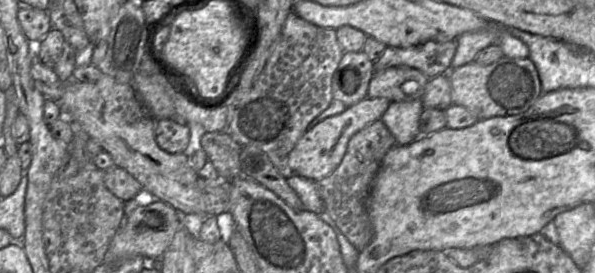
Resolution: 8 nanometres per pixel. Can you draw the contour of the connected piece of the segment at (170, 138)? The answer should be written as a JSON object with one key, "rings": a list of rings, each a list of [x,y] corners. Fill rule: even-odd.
{"rings":[[[170,119],[156,120],[154,133],[158,146],[166,152],[184,153],[189,146],[190,129],[186,124]]]}

